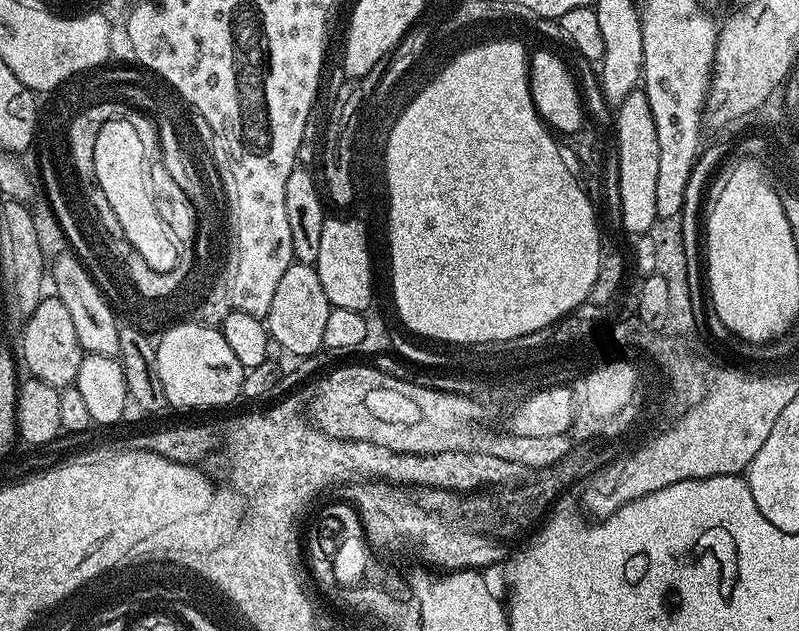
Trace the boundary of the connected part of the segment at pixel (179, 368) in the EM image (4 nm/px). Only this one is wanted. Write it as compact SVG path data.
M176 324L163 329L164 337L155 341L156 369L162 378L168 404L176 408L220 408L241 395L246 369L234 358L219 327L207 324Z

